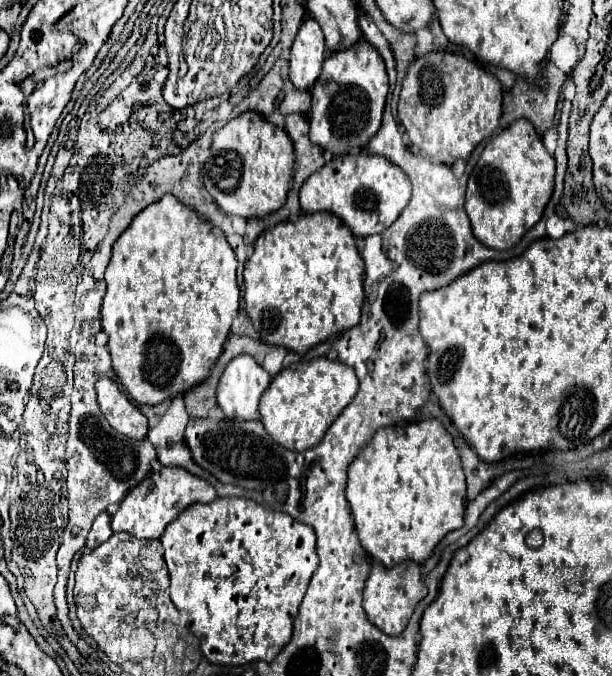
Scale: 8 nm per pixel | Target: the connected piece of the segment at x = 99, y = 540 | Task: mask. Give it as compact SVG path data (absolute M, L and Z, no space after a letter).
M101 512L101 514L95 518L95 522L93 522L93 526L91 526L89 534L87 534L87 550L89 550L89 548L95 548L97 544L103 544L105 540L109 540L109 536L113 534L109 520L111 520L111 518L109 518L107 512Z

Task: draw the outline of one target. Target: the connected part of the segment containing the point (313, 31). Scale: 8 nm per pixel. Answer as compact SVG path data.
M307 18L297 38L291 46L291 68L289 68L289 80L299 90L311 90L321 74L321 64L325 60L327 48L323 40L323 32L319 24L313 18Z

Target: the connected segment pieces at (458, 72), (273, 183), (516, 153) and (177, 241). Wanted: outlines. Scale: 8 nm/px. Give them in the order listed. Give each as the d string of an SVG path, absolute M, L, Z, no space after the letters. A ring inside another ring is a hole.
M431 52L415 58L411 66L407 68L407 74L401 84L401 96L399 96L399 122L405 128L409 140L431 160L437 160L441 164L451 166L455 160L463 158L467 160L471 152L477 148L477 144L485 138L489 138L501 116L501 102L503 102L503 90L499 80L483 70L475 60L467 60L461 54L453 52Z
M245 112L213 134L211 158L203 168L203 186L213 196L223 214L241 218L263 218L267 214L277 212L285 204L291 182L291 168L293 168L293 142L287 136L287 132L283 128L277 128L257 112Z
M517 120L493 136L475 164L467 186L465 212L475 238L493 250L515 246L541 220L553 192L553 178L555 158L545 150L541 136L527 120Z
M163 196L155 204L149 204L143 212L139 212L139 216L133 218L133 222L117 238L117 242L113 244L111 260L105 270L107 294L103 296L103 304L101 304L101 322L103 322L103 330L109 336L107 344L109 344L109 352L111 352L111 360L113 360L113 370L133 400L137 400L139 404L155 406L177 394L185 394L187 390L191 390L191 386L201 384L207 378L207 372L213 368L215 360L219 358L219 354L223 350L223 342L229 334L233 314L239 308L239 286L237 286L235 270L237 270L237 258L235 258L235 252L231 250L231 246L227 244L223 232L219 228L215 228L211 222L203 220L203 216L199 218L199 214L195 210L191 210L183 202L175 200L175 196Z

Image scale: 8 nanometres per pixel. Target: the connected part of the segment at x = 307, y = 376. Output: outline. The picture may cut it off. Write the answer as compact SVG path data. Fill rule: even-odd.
M315 358L281 370L259 400L259 414L267 434L287 450L309 450L321 442L333 420L357 394L359 382L353 368L339 360Z

